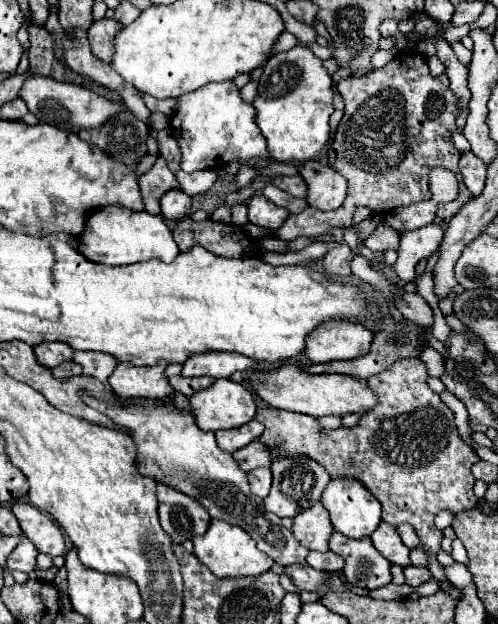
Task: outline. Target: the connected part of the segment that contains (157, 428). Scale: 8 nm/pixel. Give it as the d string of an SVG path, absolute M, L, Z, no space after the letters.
M84 395L84 403L108 415L116 425L128 427L132 431L132 439L138 445L138 467L140 473L162 481L178 491L200 499L206 511L214 519L224 519L232 525L242 527L258 545L260 551L270 555L280 565L306 565L308 549L296 543L296 537L290 529L286 529L278 515L272 515L262 499L250 491L248 473L240 469L236 459L230 453L224 453L216 445L214 433L202 431L190 413L178 413L174 407L164 407L158 401L144 399L126 399L124 407L106 405L94 397Z

